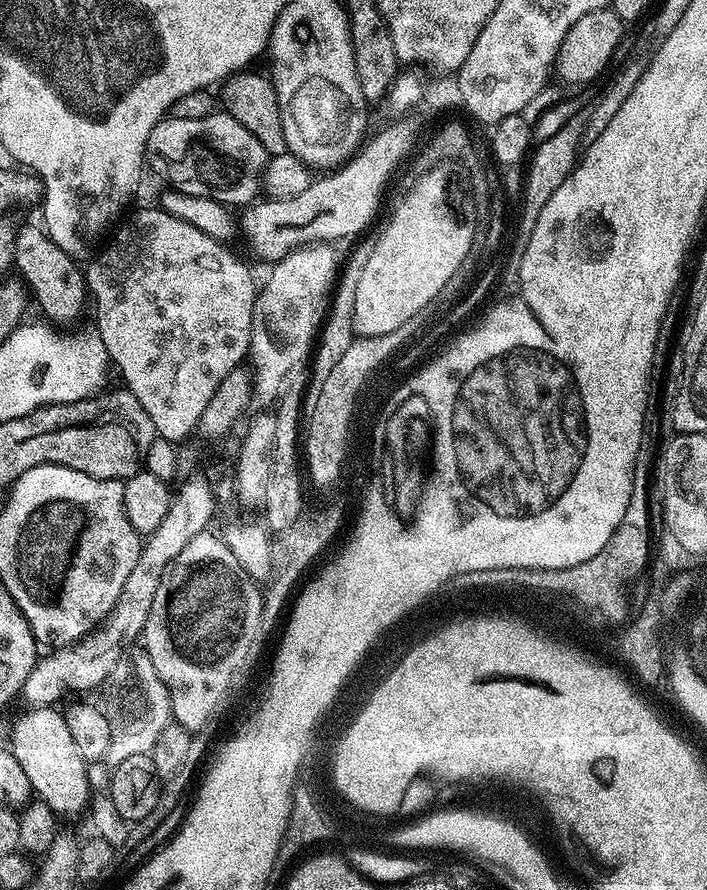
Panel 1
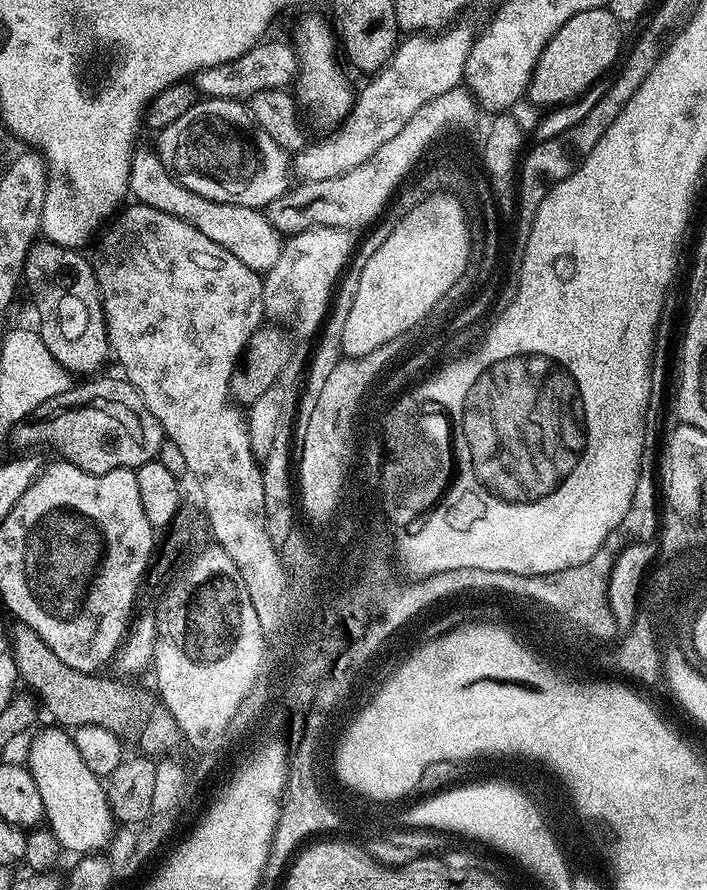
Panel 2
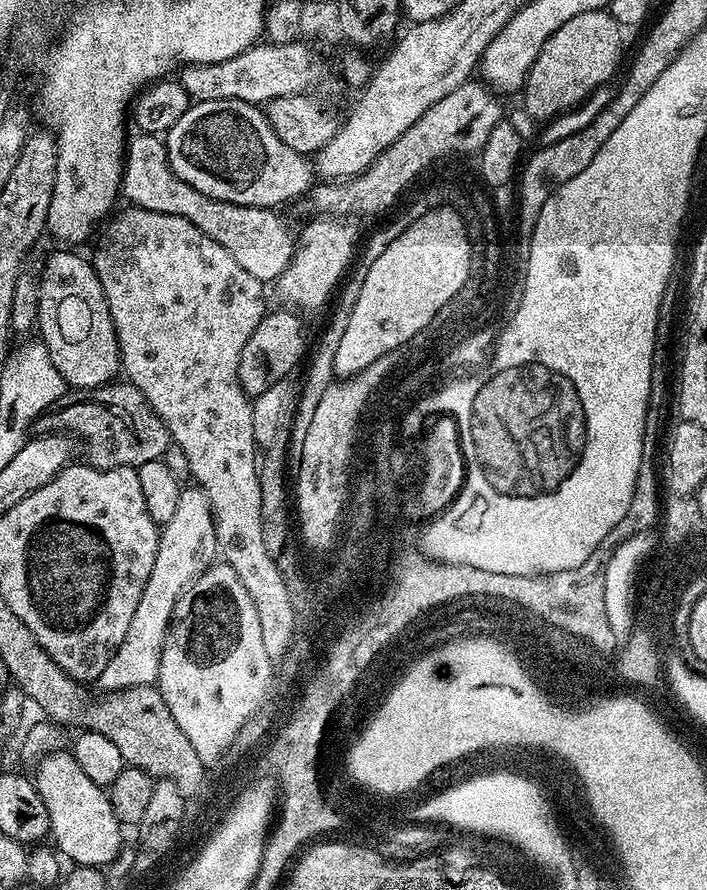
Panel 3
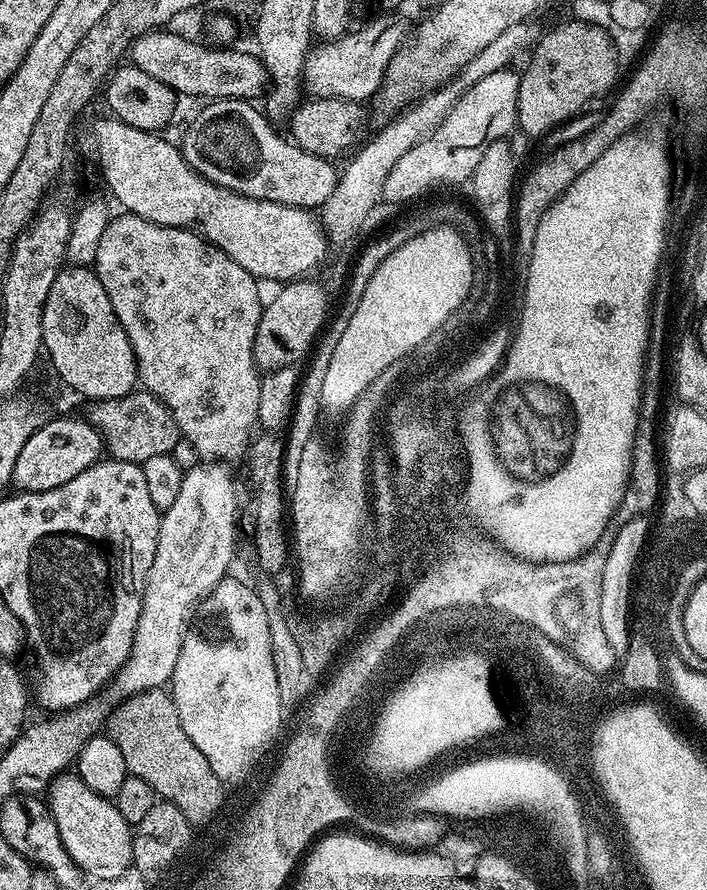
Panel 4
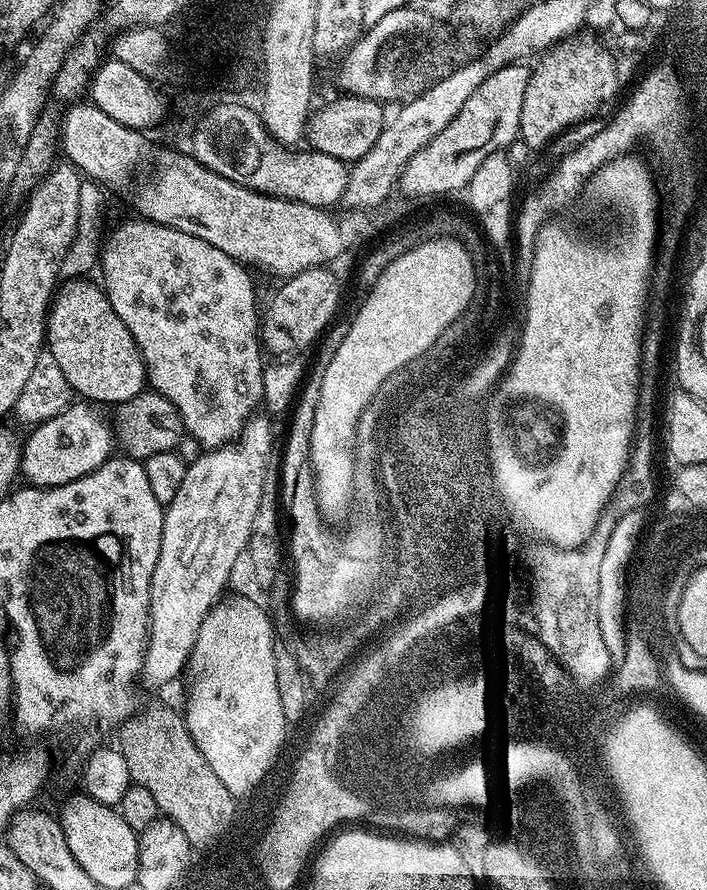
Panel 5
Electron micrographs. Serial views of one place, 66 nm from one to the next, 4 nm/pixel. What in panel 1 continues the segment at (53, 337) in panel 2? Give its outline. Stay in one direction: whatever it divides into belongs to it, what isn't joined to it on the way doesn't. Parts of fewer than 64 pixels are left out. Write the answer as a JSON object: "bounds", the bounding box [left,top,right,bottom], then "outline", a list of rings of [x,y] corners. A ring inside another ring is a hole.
{"bounds":[12,223,90,324],"outline":[[[39,223],[19,225],[16,231],[16,241],[14,242],[14,258],[12,259],[15,271],[20,271],[19,279],[26,285],[27,291],[36,299],[38,307],[44,311],[43,319],[56,324],[72,324],[84,312],[84,300],[89,299],[90,293],[86,283],[86,272],[83,267],[80,268],[77,261],[62,246],[58,246],[44,231]]]}

